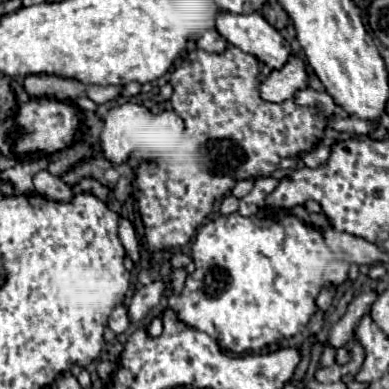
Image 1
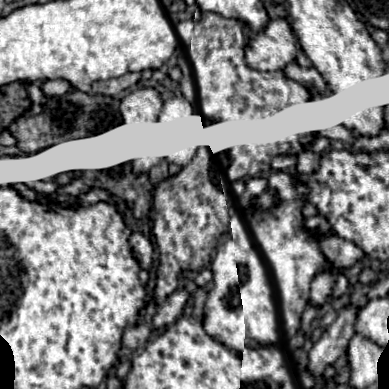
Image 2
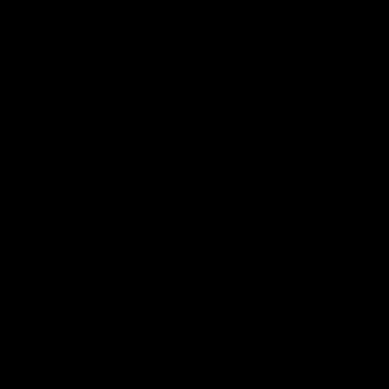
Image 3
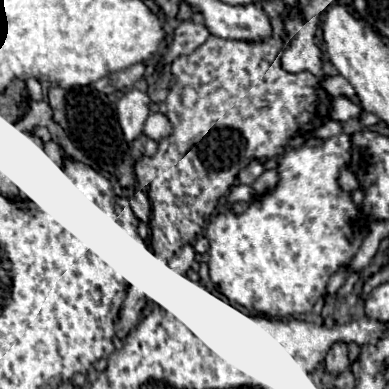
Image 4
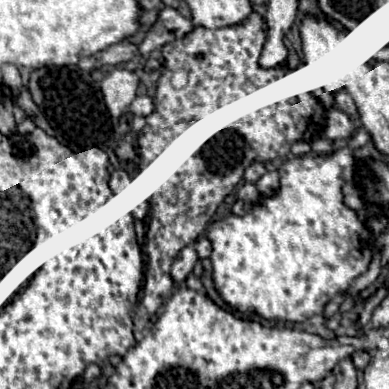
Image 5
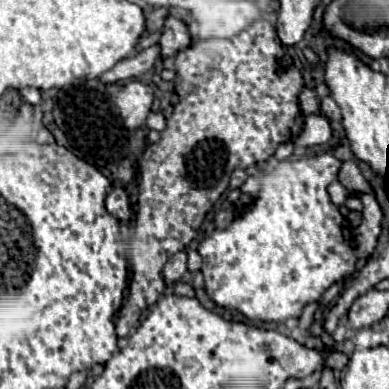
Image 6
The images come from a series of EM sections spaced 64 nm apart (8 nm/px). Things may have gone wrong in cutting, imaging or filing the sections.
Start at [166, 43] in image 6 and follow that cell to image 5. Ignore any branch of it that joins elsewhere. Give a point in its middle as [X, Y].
[171, 26]

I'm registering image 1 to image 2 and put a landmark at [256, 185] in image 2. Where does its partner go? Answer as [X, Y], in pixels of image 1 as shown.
[265, 183]

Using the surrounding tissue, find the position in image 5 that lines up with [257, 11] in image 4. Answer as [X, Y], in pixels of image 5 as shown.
[245, 1]

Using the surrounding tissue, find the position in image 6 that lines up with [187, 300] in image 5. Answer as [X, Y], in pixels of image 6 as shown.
[173, 307]

